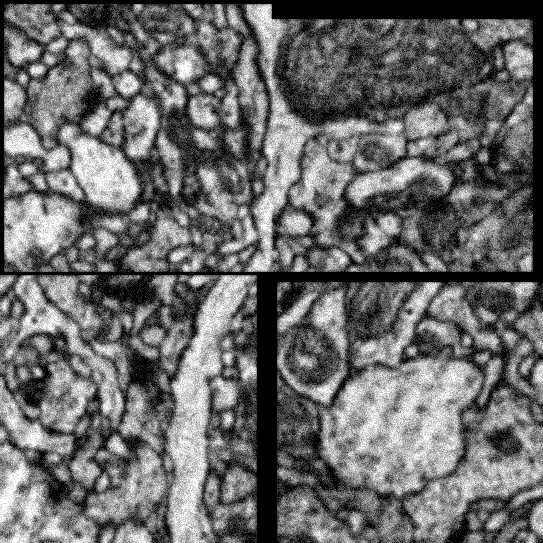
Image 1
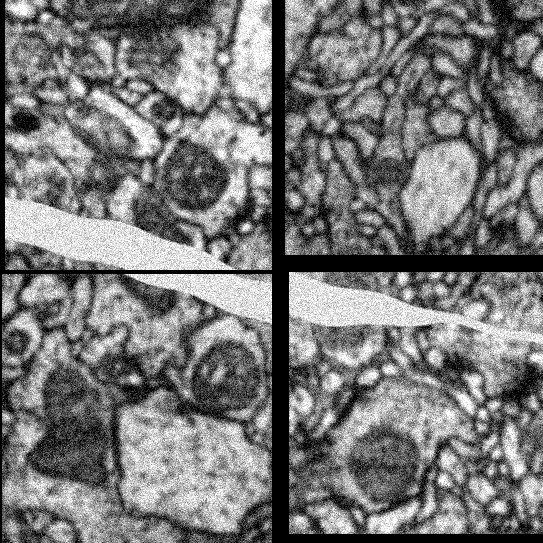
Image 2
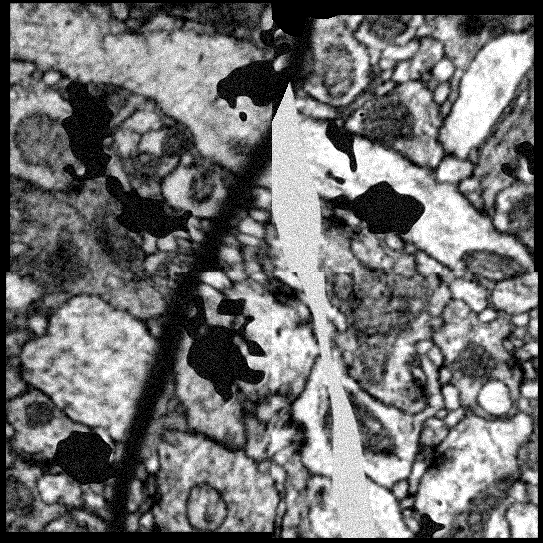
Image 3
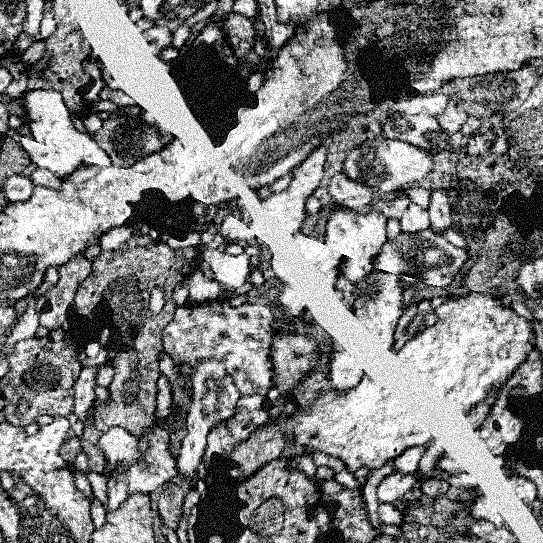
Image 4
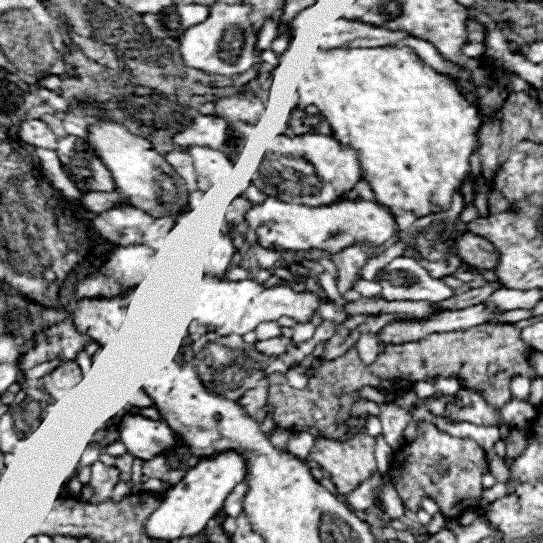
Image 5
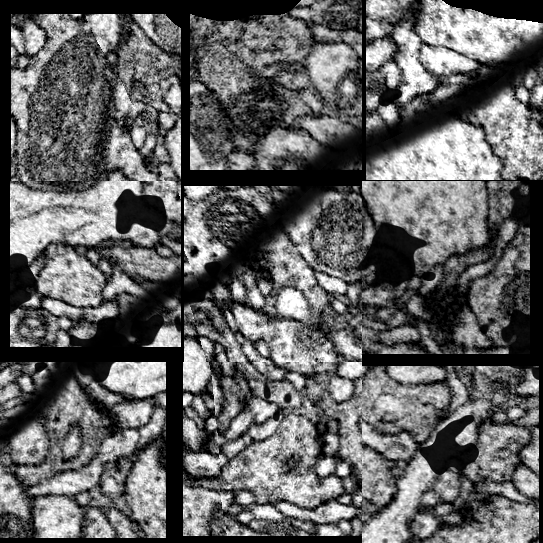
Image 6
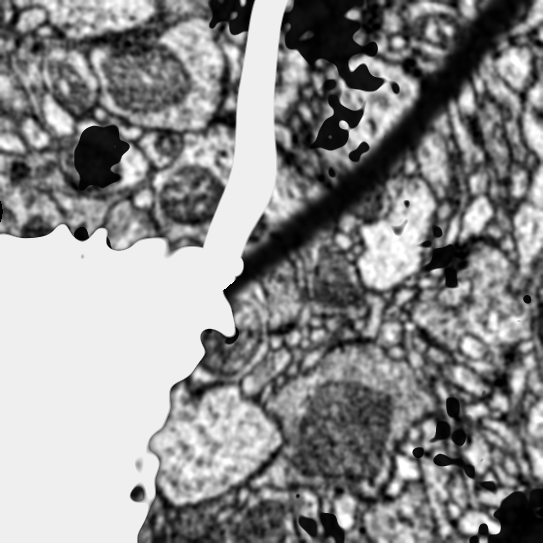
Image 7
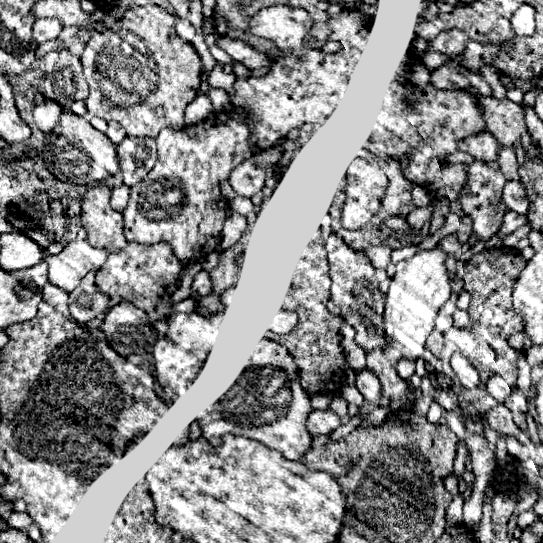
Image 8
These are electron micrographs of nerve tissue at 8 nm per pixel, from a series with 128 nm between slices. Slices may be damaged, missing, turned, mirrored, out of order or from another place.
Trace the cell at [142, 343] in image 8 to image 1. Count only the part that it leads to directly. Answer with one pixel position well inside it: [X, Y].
[431, 335]

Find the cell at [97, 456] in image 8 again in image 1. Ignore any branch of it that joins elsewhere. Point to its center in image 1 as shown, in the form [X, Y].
[507, 452]

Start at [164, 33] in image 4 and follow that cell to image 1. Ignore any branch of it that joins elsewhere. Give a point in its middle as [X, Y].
[115, 59]

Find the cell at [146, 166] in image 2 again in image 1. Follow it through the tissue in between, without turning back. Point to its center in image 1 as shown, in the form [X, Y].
[390, 225]

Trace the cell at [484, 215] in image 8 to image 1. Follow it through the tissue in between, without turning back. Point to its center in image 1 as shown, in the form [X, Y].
[141, 122]

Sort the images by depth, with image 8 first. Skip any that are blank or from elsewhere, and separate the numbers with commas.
8, 7, 2, 6, 1, 5, 4, 3

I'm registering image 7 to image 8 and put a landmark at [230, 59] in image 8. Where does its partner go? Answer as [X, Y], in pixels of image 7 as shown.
[285, 76]

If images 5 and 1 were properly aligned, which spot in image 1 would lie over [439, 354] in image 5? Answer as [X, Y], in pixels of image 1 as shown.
[143, 411]

